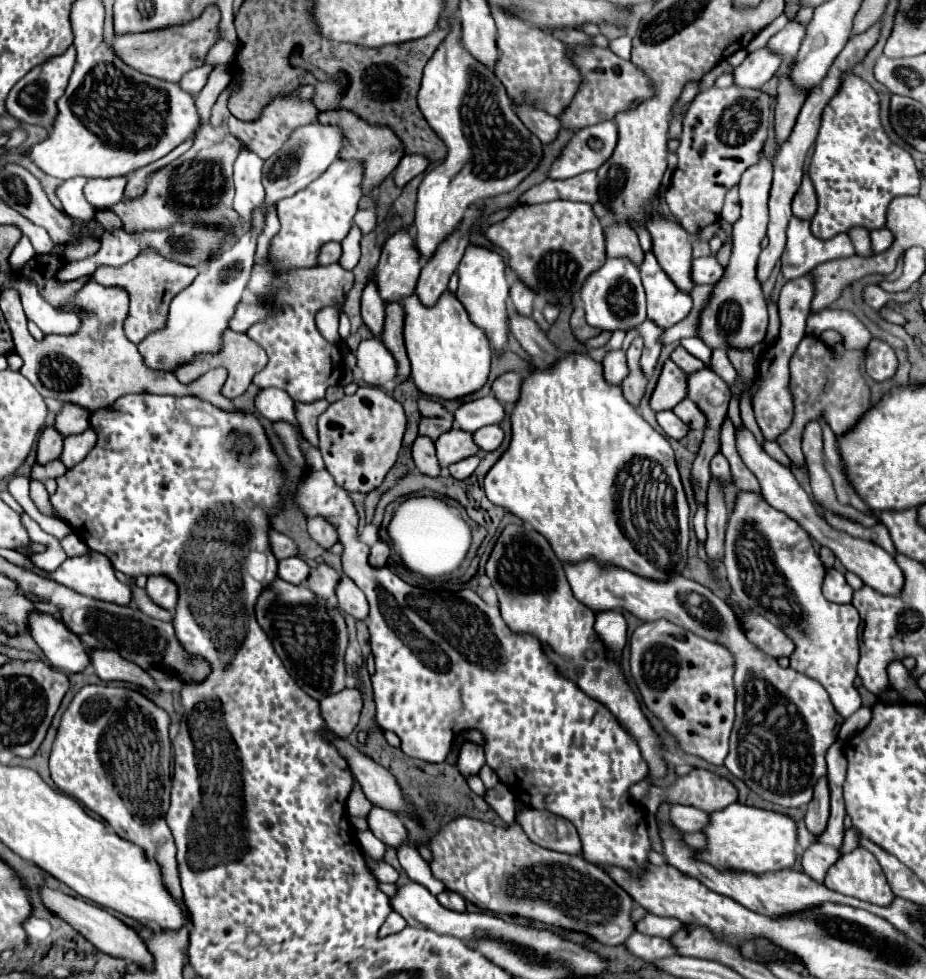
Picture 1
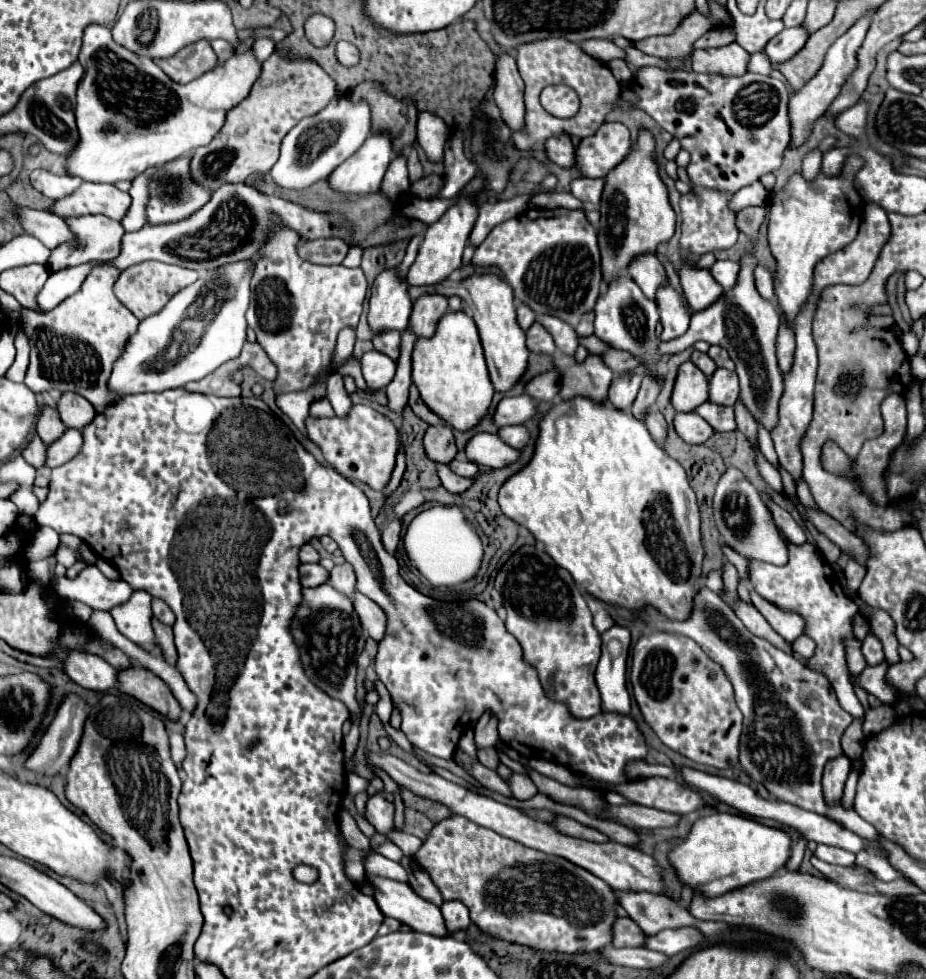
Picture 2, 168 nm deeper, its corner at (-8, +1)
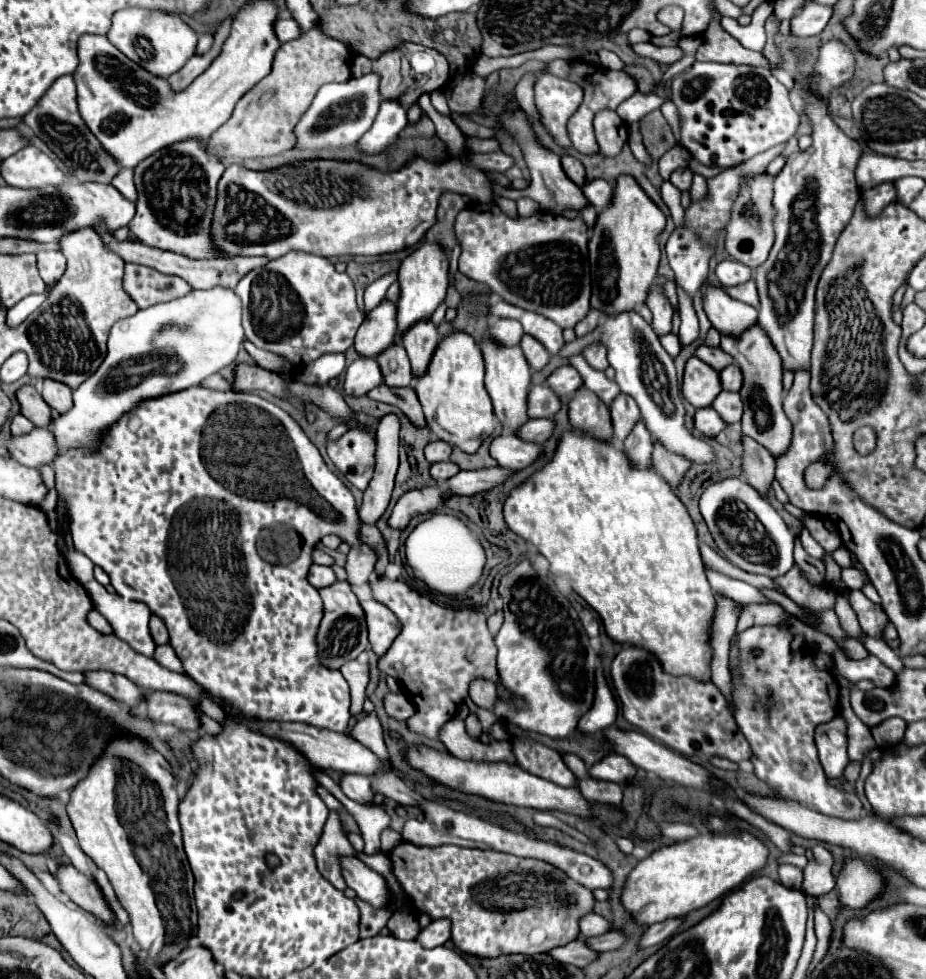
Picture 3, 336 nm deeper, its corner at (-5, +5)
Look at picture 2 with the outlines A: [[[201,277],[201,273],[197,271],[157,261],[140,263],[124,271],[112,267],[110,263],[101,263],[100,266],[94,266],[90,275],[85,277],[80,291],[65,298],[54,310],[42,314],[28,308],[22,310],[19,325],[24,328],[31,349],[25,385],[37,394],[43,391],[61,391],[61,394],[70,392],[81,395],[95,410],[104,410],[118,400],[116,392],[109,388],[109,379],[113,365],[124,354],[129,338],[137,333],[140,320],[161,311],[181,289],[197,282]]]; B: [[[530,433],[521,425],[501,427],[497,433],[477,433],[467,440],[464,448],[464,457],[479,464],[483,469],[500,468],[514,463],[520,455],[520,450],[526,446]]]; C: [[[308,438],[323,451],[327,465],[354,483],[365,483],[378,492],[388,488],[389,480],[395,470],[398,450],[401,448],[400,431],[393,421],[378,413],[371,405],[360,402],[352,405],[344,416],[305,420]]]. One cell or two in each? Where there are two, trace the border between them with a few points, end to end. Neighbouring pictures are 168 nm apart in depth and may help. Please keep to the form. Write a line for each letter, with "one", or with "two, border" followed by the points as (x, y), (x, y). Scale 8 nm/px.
A: two, border (120, 271), (112, 284), (112, 291), (139, 320)
B: two, border (495, 434), (503, 442), (519, 450)
C: one

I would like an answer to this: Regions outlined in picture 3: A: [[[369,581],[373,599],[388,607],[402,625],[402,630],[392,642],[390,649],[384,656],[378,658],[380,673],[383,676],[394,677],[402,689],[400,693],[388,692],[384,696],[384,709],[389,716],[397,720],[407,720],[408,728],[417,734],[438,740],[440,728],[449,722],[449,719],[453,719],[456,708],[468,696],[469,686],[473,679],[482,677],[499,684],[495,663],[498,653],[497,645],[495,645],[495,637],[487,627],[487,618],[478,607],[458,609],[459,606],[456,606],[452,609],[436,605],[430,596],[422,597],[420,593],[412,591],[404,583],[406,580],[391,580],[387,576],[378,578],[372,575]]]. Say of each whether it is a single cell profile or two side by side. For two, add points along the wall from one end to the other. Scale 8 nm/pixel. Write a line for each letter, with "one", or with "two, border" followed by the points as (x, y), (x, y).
A: two, border (402, 691), (415, 706), (416, 710), (413, 715), (406, 719)

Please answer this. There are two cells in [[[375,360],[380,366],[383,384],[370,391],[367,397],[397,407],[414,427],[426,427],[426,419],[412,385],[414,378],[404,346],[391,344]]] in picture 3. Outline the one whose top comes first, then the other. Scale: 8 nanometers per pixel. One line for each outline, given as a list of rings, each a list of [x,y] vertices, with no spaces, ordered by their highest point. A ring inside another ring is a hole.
[[[400,343],[391,344],[391,347],[386,348],[375,360],[380,366],[383,384],[387,387],[409,387],[414,382],[410,360]]]
[[[381,384],[370,391],[367,397],[397,407],[414,427],[426,427],[426,419],[413,385],[392,388]]]

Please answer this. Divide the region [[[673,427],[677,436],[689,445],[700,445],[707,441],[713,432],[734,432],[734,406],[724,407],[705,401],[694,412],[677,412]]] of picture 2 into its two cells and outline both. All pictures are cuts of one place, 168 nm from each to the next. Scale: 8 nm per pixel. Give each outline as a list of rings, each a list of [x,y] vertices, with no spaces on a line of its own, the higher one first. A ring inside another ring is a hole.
[[[705,401],[694,410],[699,417],[709,423],[714,432],[734,432],[736,431],[736,421],[734,419],[734,406],[724,407],[716,405],[711,401]]]
[[[677,412],[673,427],[677,436],[689,445],[700,445],[713,435],[714,429],[695,412]]]

